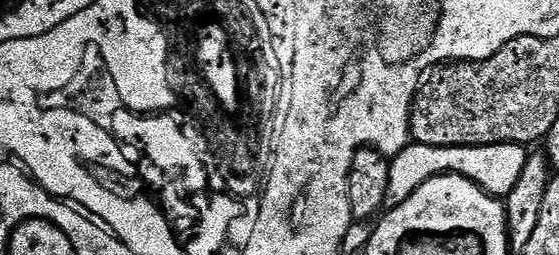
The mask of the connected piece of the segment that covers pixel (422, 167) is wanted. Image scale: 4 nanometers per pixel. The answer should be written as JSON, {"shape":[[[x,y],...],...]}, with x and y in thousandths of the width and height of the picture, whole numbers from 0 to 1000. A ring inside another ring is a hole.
{"shape":[[[744,557],[698,624],[691,820],[710,816],[773,694],[821,686],[852,714],[877,769],[902,776],[919,737],[941,647],[945,592],[937,569],[893,561],[871,576],[771,576]]]}

